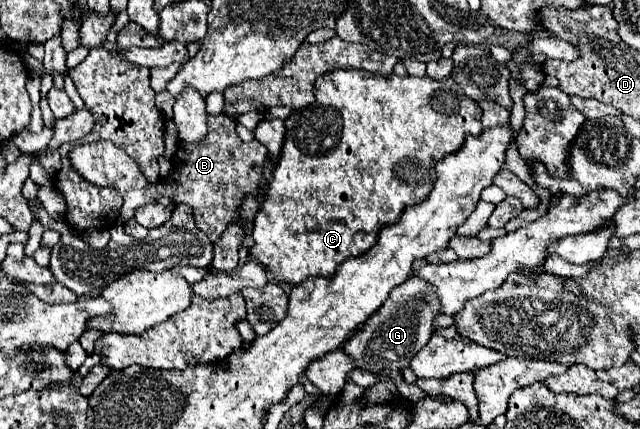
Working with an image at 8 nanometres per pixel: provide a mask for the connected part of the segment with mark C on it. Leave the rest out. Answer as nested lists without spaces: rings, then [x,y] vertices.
[[[334,69],[330,73],[324,73],[316,79],[314,83],[314,107],[306,109],[306,113],[302,111],[302,115],[296,111],[290,113],[290,117],[284,121],[286,127],[286,135],[284,135],[284,145],[282,145],[282,153],[276,161],[276,167],[272,171],[272,179],[268,181],[266,187],[266,197],[254,217],[252,223],[252,239],[254,245],[250,247],[250,255],[262,263],[264,267],[268,267],[272,271],[272,275],[278,281],[286,281],[286,283],[300,283],[308,277],[332,277],[336,267],[356,255],[366,253],[378,239],[378,233],[382,227],[392,225],[398,221],[398,217],[402,215],[402,211],[408,205],[420,203],[422,199],[428,197],[428,193],[434,187],[436,181],[436,173],[434,173],[434,165],[444,159],[448,153],[456,153],[466,135],[468,133],[480,133],[482,131],[482,123],[480,123],[480,115],[482,109],[476,105],[476,101],[468,99],[460,87],[448,77],[442,81],[434,81],[430,77],[398,77],[398,75],[390,75],[390,77],[380,77],[380,75],[372,75],[366,71],[346,71],[346,69]]]

